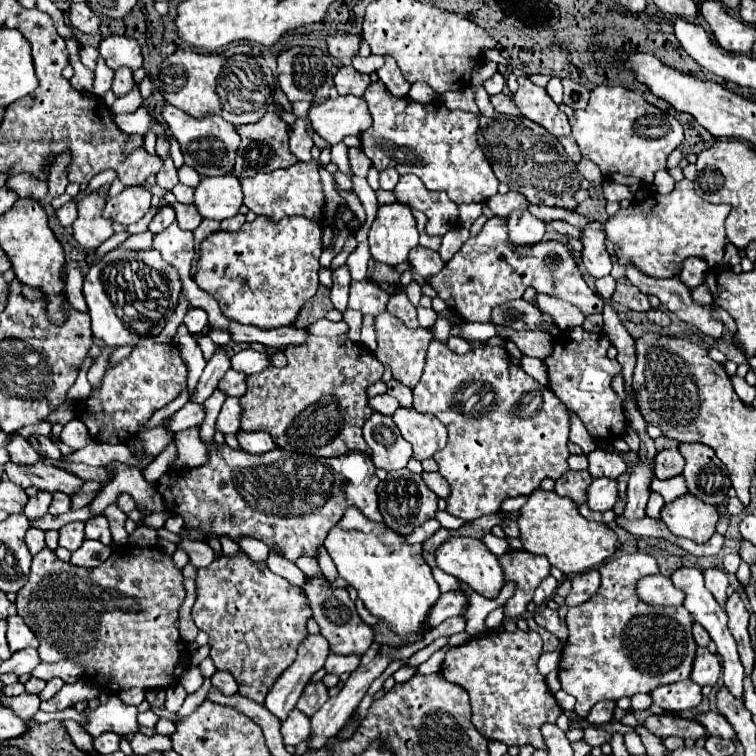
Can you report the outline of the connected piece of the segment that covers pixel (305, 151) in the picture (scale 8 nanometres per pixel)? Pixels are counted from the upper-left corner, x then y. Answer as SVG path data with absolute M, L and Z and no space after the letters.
M298 119L294 125L288 127L290 133L290 151L300 162L309 162L312 159L312 139L306 135L306 121Z

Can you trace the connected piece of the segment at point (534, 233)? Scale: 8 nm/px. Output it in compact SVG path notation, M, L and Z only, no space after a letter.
M514 211L508 217L508 229L514 245L530 245L544 239L544 221L530 215L528 211Z

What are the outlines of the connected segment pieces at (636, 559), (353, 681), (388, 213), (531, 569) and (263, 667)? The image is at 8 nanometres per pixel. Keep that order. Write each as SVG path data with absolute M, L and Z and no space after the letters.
M628 553L618 559L604 563L600 569L602 585L600 589L582 605L568 607L568 639L562 649L560 661L560 683L562 689L576 697L574 711L586 717L588 711L600 701L618 701L622 697L632 697L634 693L648 693L658 685L688 681L692 673L692 659L696 657L696 641L692 637L692 617L684 607L652 607L640 603L634 595L636 579L644 575L658 573L658 565L652 555Z
M376 657L364 669L356 669L350 675L350 679L346 681L344 689L336 697L330 697L320 707L320 711L312 715L312 719L310 719L312 721L310 749L320 749L328 737L336 735L346 725L346 721L352 717L354 709L366 695L370 683L384 673L388 663L390 663L388 657Z
M382 205L370 227L370 253L376 261L396 267L408 259L410 249L418 245L418 229L412 211L406 205Z
M508 551L498 557L506 583L514 583L514 595L502 605L504 617L514 619L526 613L526 605L532 601L534 589L542 579L550 575L550 563L544 555L532 555L528 551Z
M242 551L236 557L222 555L218 561L198 571L192 619L198 629L210 635L210 657L216 669L232 673L238 683L238 693L256 701L258 705L264 705L270 687L296 659L296 649L308 635L306 621L310 615L312 609L308 607L308 597L300 587L290 585L280 575L274 575L266 565L254 565Z

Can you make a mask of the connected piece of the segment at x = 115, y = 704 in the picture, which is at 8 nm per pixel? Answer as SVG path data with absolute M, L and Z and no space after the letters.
M102 691L100 707L86 715L84 729L92 737L98 737L100 733L106 733L106 731L112 731L124 737L136 735L140 731L136 715L138 715L138 707L122 703L116 693Z

